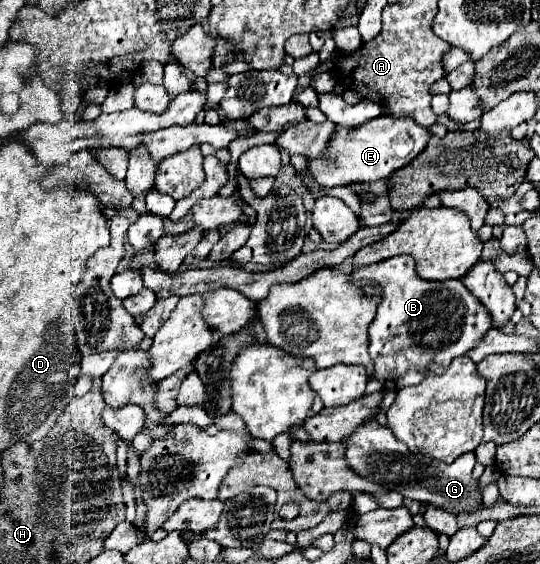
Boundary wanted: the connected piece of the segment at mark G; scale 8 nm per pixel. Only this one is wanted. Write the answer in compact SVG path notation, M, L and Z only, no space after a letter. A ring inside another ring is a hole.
M375 420L361 426L361 430L357 430L357 434L353 434L353 438L345 440L343 444L347 444L347 462L353 470L357 470L357 474L403 494L403 498L431 504L451 514L473 514L481 508L483 500L479 480L471 476L475 454L463 454L453 464L437 462L433 458L419 460L409 452L405 442L399 442L389 428L377 424Z

